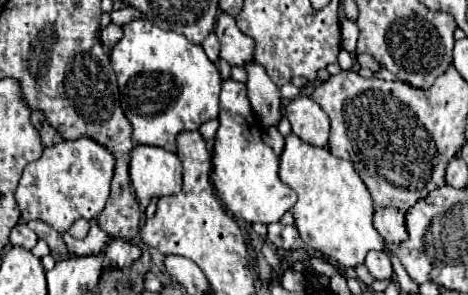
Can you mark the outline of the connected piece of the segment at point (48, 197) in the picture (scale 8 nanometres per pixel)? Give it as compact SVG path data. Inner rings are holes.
M88 137L46 147L40 159L26 165L16 189L16 203L22 219L40 219L52 225L58 233L66 233L74 221L82 217L92 219L104 209L104 203L110 195L112 175L114 157L106 147Z

